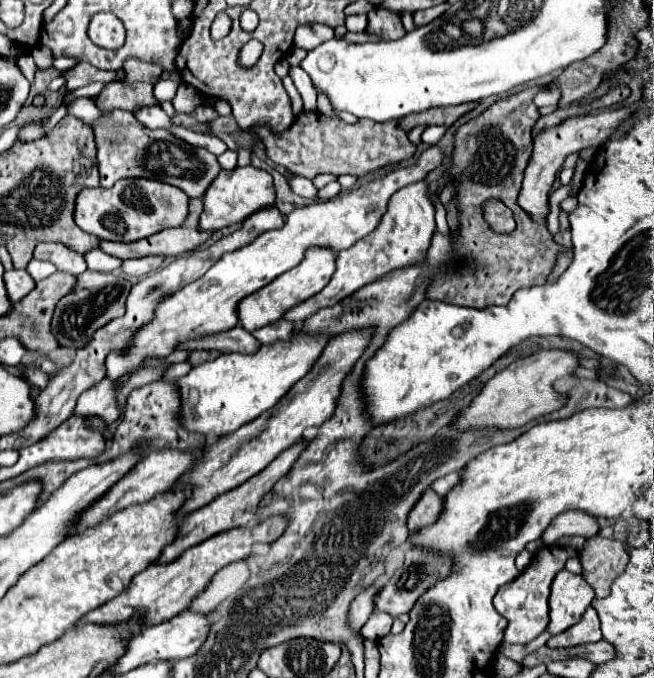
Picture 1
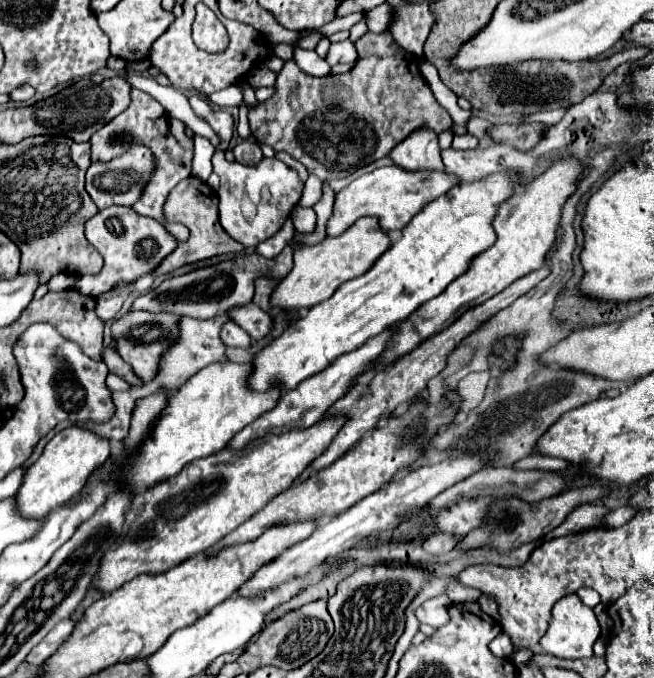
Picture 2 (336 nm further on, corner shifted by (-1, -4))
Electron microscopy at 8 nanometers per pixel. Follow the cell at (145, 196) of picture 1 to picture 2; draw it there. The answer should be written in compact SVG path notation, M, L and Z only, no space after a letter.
M111 205L101 209L85 223L85 237L105 259L99 275L77 277L75 289L91 297L99 297L103 291L109 291L119 281L133 281L139 275L151 273L161 263L161 259L165 259L165 255L169 255L177 247L177 239L159 221L141 217L127 205Z

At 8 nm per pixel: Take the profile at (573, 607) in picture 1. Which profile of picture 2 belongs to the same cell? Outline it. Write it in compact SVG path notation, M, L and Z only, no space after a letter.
M573 593L569 597L563 597L553 607L553 619L547 629L547 633L541 639L541 647L545 653L551 653L555 657L563 659L581 659L593 655L593 643L599 637L599 623L593 615L593 609L583 605L583 601Z

